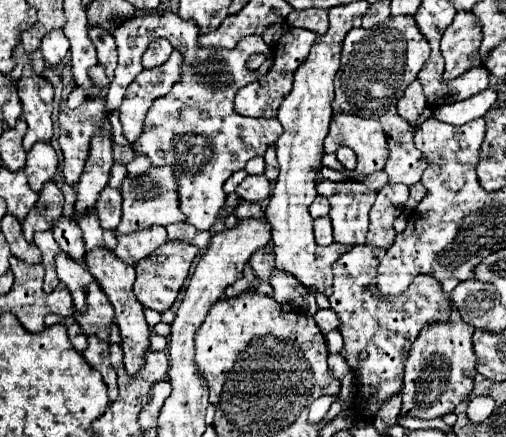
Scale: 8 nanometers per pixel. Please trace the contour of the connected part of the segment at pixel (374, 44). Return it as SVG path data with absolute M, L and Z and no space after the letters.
M412 16L388 18L370 30L352 28L344 38L342 66L338 70L338 88L332 102L334 112L352 112L362 118L376 118L388 138L390 160L384 167L388 174L388 184L412 186L420 180L426 170L426 158L414 146L414 128L402 120L396 112L396 104L410 82L416 80L418 72L424 68L430 56L430 46L420 34Z

